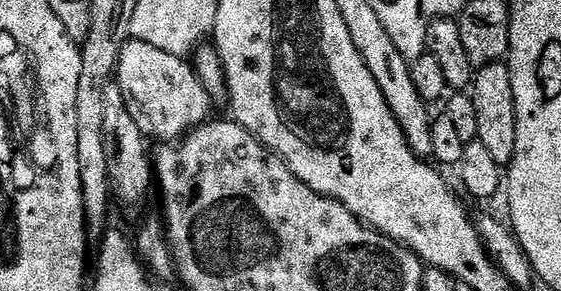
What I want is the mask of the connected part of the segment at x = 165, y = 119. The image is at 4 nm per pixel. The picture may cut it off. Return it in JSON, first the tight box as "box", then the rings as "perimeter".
{"box":[114,39,209,141],"perimeter":[[[128,39],[125,47],[119,48],[116,59],[114,83],[118,86],[124,99],[126,115],[140,130],[141,136],[149,139],[164,139],[160,141],[175,141],[189,129],[199,127],[209,118],[208,95],[202,84],[196,80],[196,75],[184,64],[185,60],[178,55],[162,53],[162,49],[154,49],[154,45],[146,45],[146,41]]]}

